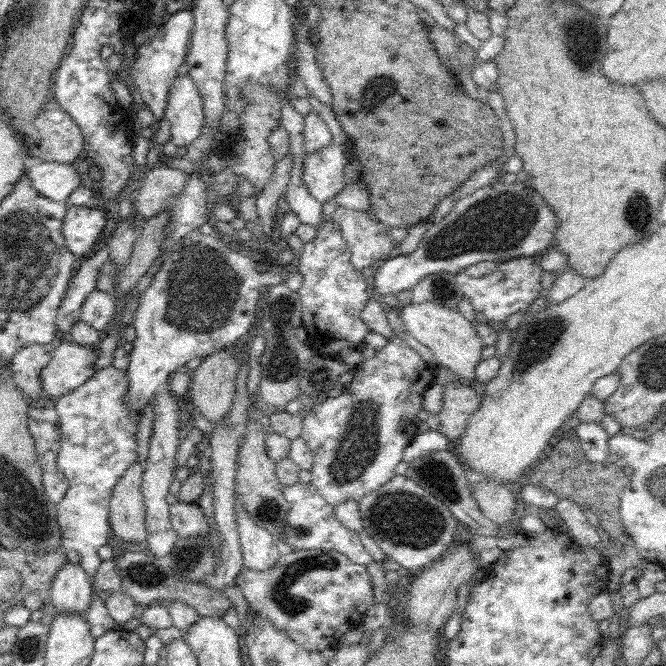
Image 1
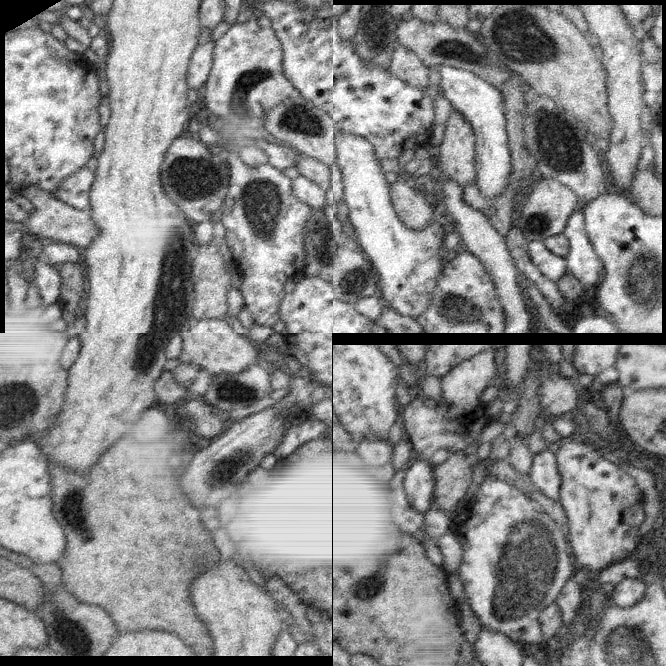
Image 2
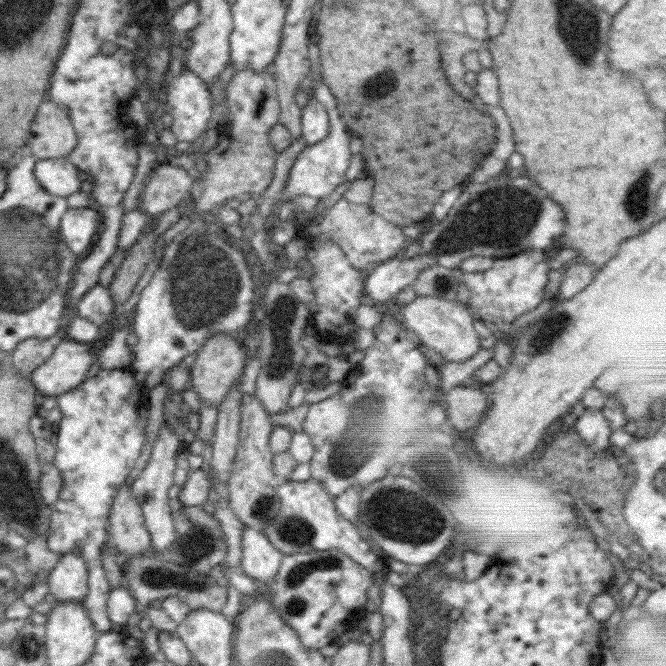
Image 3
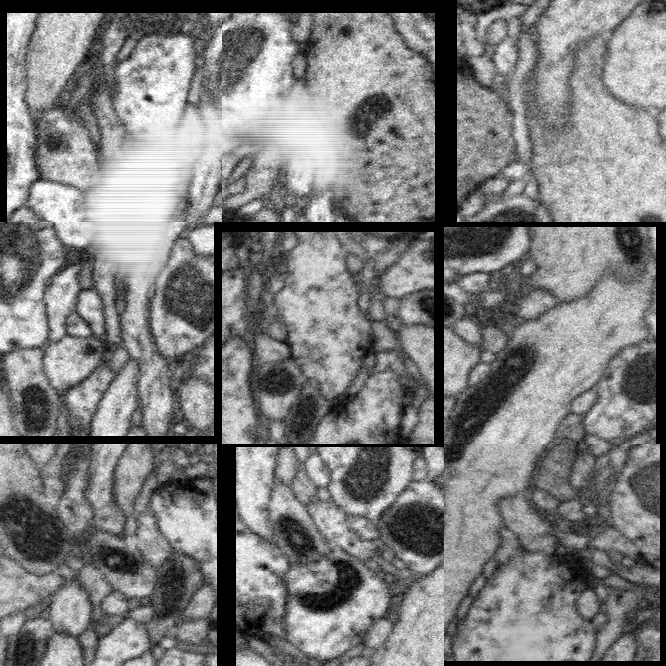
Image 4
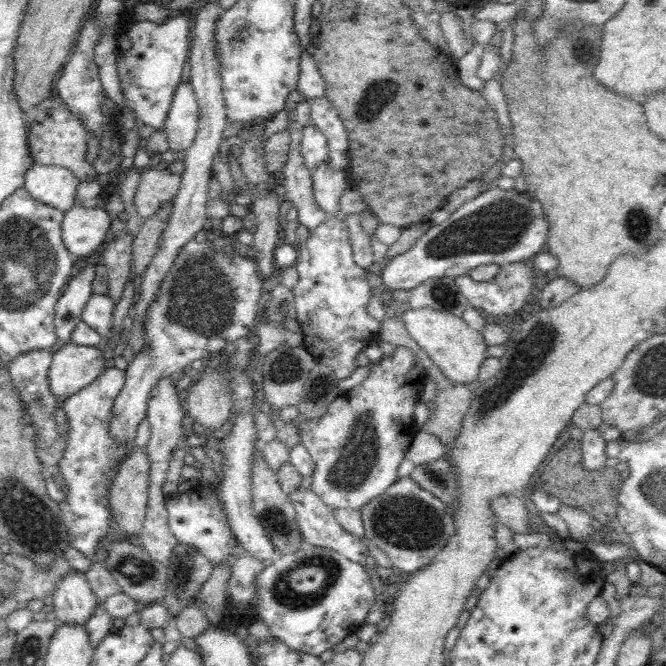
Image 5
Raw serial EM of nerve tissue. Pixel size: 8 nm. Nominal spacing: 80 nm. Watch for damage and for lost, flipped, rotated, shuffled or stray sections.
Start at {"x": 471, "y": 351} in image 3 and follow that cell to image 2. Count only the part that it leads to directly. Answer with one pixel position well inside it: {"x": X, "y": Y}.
{"x": 209, "y": 342}

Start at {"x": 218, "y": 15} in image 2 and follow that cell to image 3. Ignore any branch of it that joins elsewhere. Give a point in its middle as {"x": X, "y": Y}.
{"x": 349, "y": 664}

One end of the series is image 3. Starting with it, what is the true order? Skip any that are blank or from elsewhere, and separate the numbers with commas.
3, 1, 5, 4, 2

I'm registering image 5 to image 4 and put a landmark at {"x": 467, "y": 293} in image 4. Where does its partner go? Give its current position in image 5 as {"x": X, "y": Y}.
{"x": 478, "y": 288}

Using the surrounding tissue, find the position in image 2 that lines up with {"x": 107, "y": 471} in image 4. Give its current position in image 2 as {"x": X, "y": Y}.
{"x": 482, "y": 126}

